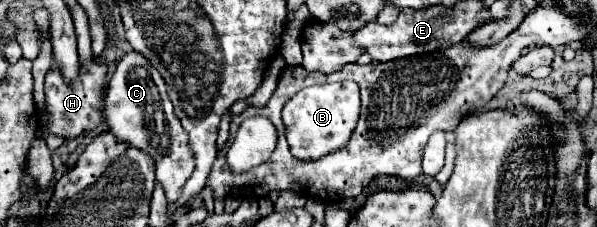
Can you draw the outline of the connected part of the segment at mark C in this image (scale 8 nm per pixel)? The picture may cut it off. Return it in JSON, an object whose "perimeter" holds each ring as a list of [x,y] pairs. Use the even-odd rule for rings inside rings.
{"perimeter":[[[130,50],[122,56],[112,74],[106,90],[106,124],[110,132],[156,160],[156,182],[164,188],[168,204],[180,198],[180,188],[186,184],[188,176],[192,176],[194,160],[192,150],[188,148],[188,134],[184,132],[180,120],[172,112],[172,102],[166,92],[164,78],[160,72],[144,58],[140,52]]]}

